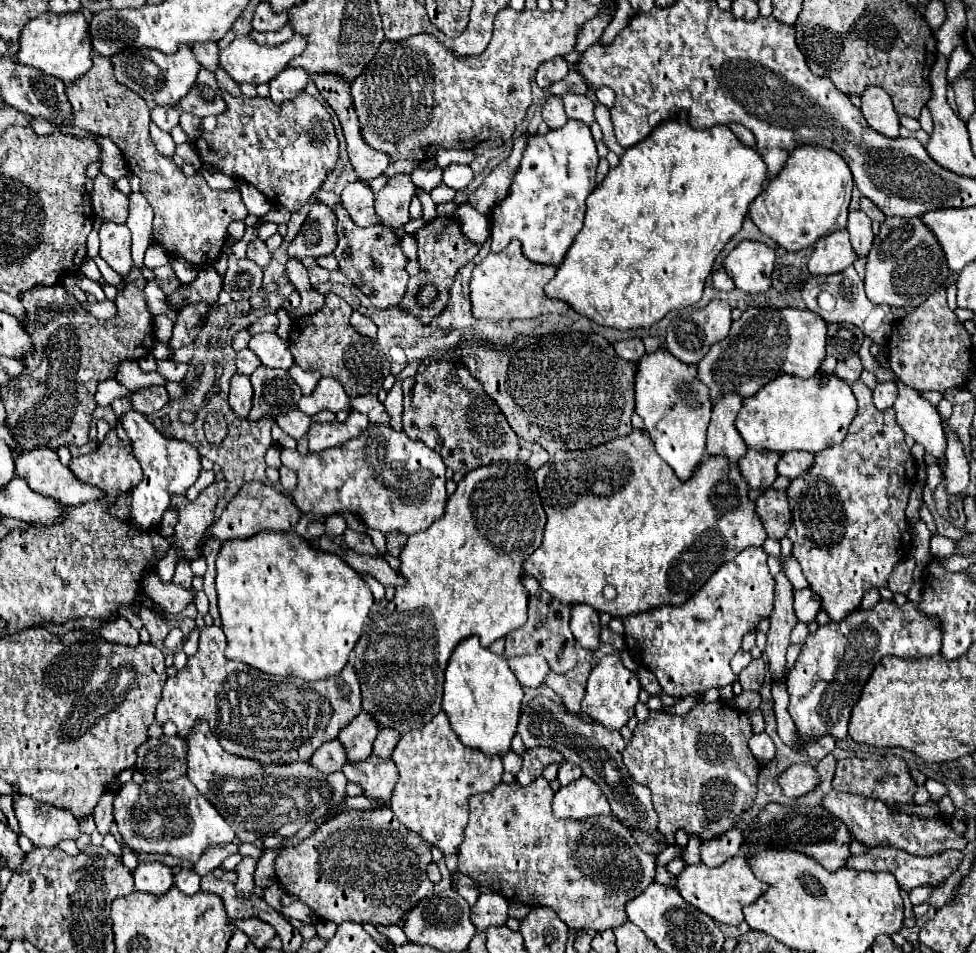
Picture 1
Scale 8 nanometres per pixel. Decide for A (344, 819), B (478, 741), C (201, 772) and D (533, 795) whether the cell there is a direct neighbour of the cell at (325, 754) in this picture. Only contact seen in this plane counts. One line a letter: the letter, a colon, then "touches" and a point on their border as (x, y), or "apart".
A: apart
B: apart
C: touches (321, 771)
D: apart

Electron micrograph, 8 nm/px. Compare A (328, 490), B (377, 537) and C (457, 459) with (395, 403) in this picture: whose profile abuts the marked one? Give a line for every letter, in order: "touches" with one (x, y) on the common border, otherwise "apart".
A: touches (395, 428)
B: apart
C: touches (402, 404)

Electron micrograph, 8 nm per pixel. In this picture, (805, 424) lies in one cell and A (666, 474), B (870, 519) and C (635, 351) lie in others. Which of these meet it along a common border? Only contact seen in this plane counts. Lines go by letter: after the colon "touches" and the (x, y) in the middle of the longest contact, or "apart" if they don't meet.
A: apart
B: touches (849, 424)
C: apart

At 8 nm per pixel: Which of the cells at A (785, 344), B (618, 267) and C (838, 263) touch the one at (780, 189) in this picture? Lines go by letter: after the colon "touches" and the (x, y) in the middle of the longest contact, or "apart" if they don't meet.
A: apart
B: touches (757, 196)
C: touches (827, 235)

